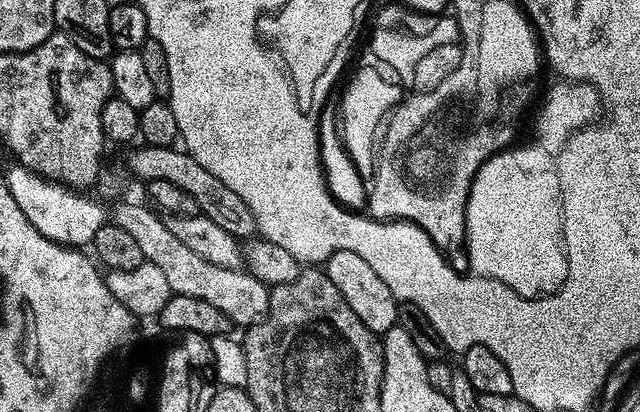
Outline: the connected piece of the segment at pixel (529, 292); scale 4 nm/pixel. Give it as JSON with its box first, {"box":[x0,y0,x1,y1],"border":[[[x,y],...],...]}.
{"box":[467,156,568,304],"border":[[[503,156],[499,160],[491,160],[473,178],[475,189],[471,195],[470,218],[467,220],[467,228],[471,228],[471,264],[475,264],[475,276],[485,276],[495,278],[500,275],[499,271],[504,268],[507,271],[506,279],[509,286],[523,300],[523,304],[544,304],[547,299],[554,296],[563,296],[563,284],[568,278],[568,252],[563,252],[563,248],[568,248],[566,244],[559,244],[559,200],[555,196],[547,196],[547,188],[555,184],[555,176],[515,176],[515,196],[495,196],[495,188],[503,188],[503,184],[495,184],[495,172],[503,172],[505,162]]]}

